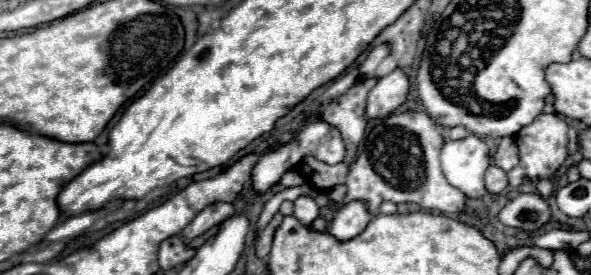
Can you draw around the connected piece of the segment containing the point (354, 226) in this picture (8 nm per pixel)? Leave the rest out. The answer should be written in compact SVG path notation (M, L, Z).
M355 200L355 202L349 202L347 206L343 206L341 210L337 210L327 232L333 238L337 238L339 242L345 242L345 240L351 240L357 234L361 234L367 228L369 220L371 220L371 214L367 212L365 204Z

